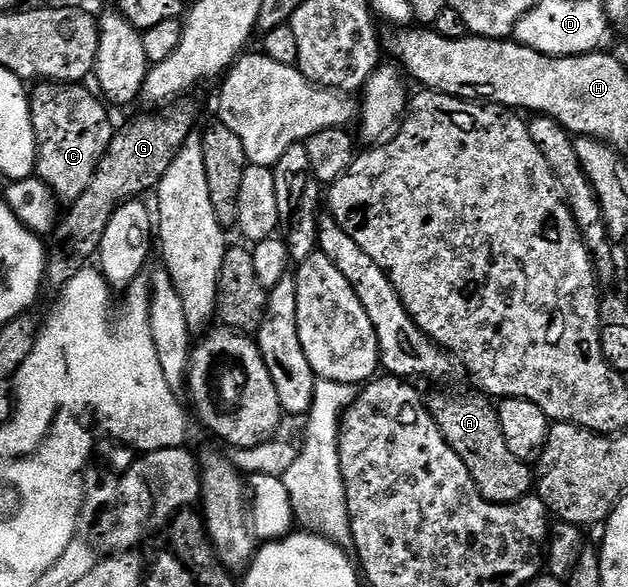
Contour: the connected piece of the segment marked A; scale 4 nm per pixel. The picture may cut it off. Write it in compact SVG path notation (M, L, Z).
M474 394L463 395L460 399L454 399L451 395L433 396L429 399L431 417L437 421L441 433L447 438L447 443L457 453L457 457L465 461L465 469L469 469L481 497L485 497L490 503L514 505L518 499L528 498L532 494L532 468L513 457L513 452L501 433L499 413L492 400L486 394Z

